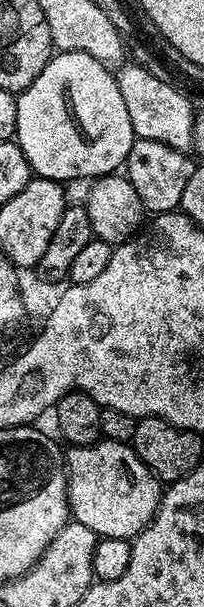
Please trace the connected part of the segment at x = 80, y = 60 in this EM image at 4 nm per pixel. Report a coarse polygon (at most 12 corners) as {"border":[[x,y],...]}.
{"border":[[58,51],[18,95],[31,172],[63,185],[125,164],[115,72]]}

